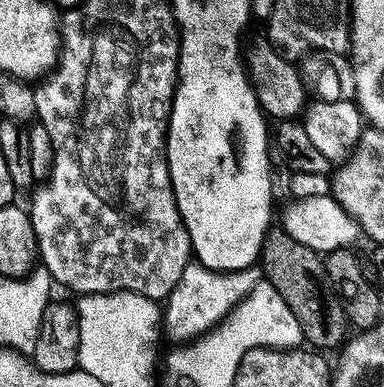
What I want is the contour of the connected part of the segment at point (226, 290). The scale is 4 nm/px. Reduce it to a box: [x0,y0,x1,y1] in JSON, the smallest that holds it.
[163,261,263,341]

